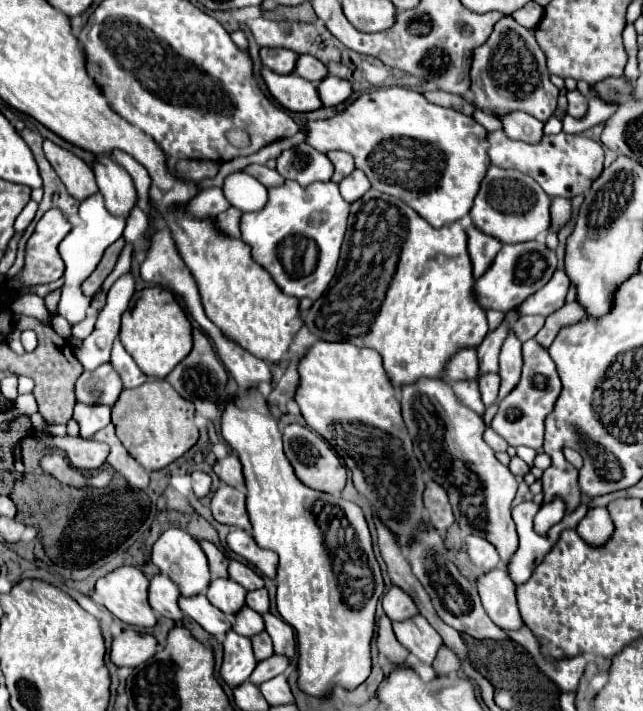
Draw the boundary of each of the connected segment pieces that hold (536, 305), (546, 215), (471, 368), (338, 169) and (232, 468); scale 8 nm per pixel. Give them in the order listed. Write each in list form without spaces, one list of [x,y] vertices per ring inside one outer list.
[[[556,270],[552,280],[544,288],[540,288],[536,294],[532,294],[532,298],[520,304],[520,316],[526,314],[550,316],[564,304],[566,290],[568,290],[568,276],[564,270]]]
[[[490,166],[478,196],[474,198],[470,218],[480,232],[498,238],[502,244],[530,242],[550,228],[550,196],[546,196],[540,184],[536,184],[534,178],[528,178],[528,174]]]
[[[458,350],[456,354],[452,354],[454,358],[450,358],[444,366],[444,378],[448,382],[456,382],[456,380],[464,380],[464,378],[478,378],[478,356],[476,350]]]
[[[328,152],[326,154],[330,158],[330,162],[334,164],[334,176],[332,176],[332,182],[340,182],[342,178],[346,178],[348,174],[352,174],[354,170],[354,160],[350,154],[346,152]]]
[[[230,454],[230,456],[226,456],[224,460],[216,462],[214,472],[216,472],[216,474],[218,474],[218,478],[220,478],[222,482],[226,482],[228,486],[234,486],[234,488],[244,490],[242,464],[240,464],[240,460],[238,460],[238,456],[236,456],[236,454]]]

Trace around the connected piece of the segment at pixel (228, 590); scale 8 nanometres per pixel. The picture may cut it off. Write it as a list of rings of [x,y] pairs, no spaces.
[[[216,578],[212,580],[208,592],[206,592],[206,598],[216,606],[220,608],[224,614],[228,616],[234,616],[246,602],[246,590],[236,584],[234,580],[230,578]]]

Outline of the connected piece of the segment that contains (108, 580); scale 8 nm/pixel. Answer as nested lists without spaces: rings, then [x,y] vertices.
[[[122,566],[96,582],[102,604],[122,622],[152,628],[156,616],[148,604],[148,578],[134,566]]]

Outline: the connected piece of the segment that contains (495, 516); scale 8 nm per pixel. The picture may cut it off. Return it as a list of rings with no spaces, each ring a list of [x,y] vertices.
[[[418,378],[416,384],[408,384],[400,388],[402,392],[402,416],[408,428],[410,438],[414,440],[414,454],[420,460],[424,472],[436,482],[440,484],[450,500],[454,518],[462,530],[462,534],[478,534],[482,538],[486,538],[500,554],[500,564],[504,566],[508,562],[508,558],[514,554],[516,550],[516,528],[514,522],[510,518],[510,504],[516,496],[516,478],[514,474],[508,470],[508,466],[504,466],[496,456],[494,450],[484,442],[482,434],[484,434],[484,420],[480,414],[476,414],[474,410],[470,410],[468,406],[464,406],[458,396],[454,394],[452,386],[444,380],[444,378]]]

